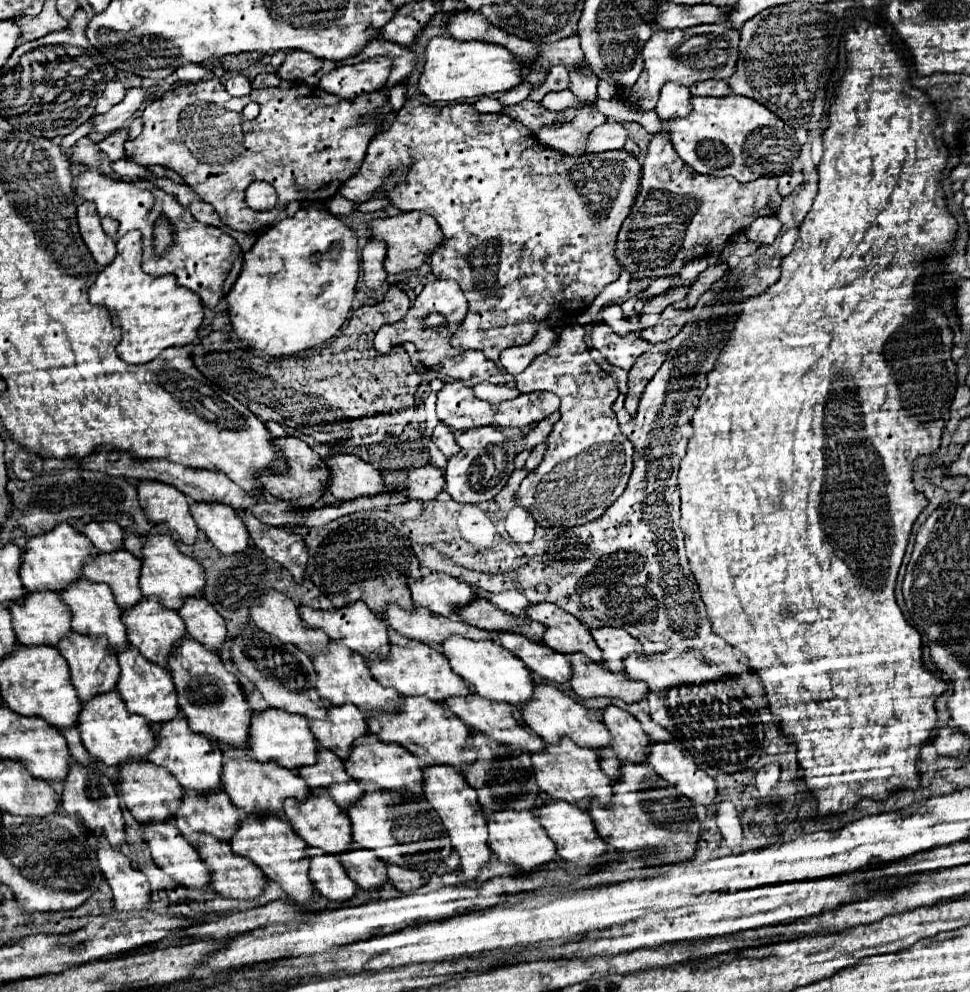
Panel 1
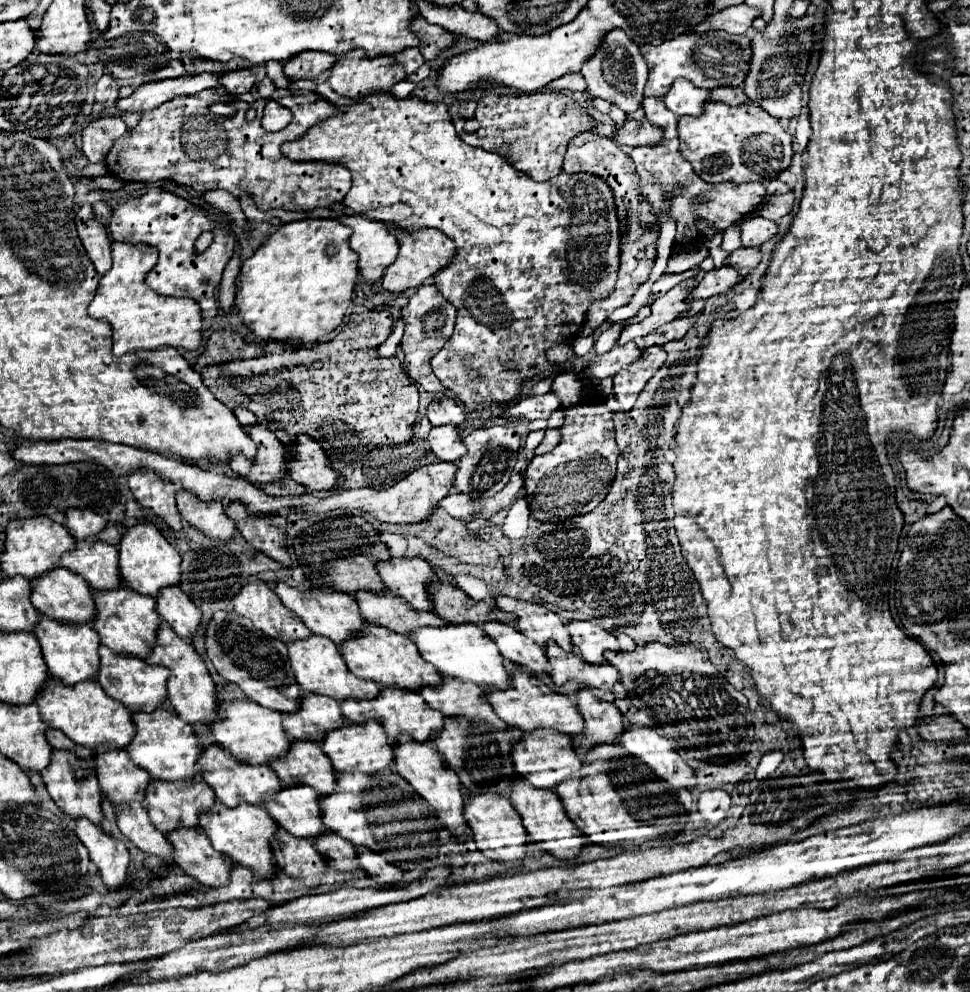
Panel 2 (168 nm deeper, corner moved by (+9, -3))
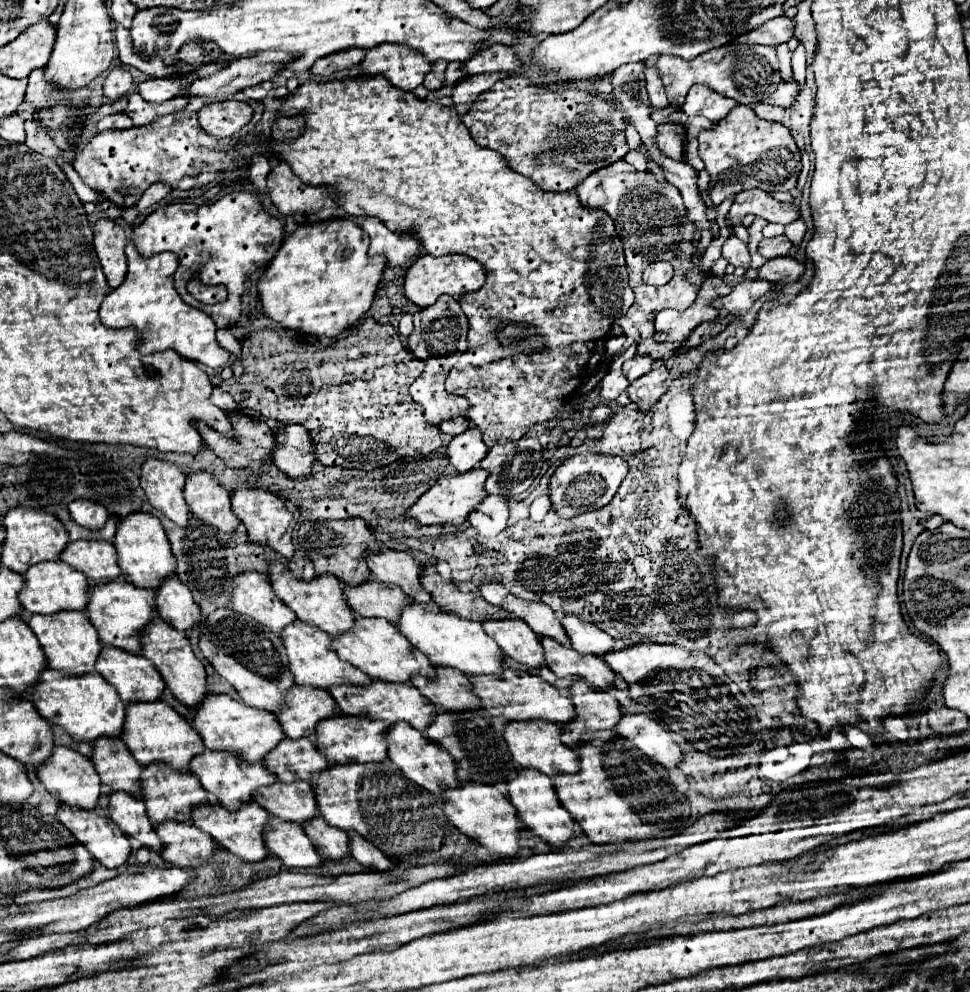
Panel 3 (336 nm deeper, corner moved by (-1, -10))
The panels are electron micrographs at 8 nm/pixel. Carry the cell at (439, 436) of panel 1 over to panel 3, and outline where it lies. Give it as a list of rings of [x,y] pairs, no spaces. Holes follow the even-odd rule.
[[[470,428],[450,440],[450,444],[446,446],[446,454],[458,472],[468,472],[470,468],[476,468],[488,454],[488,446],[482,442],[480,430]]]

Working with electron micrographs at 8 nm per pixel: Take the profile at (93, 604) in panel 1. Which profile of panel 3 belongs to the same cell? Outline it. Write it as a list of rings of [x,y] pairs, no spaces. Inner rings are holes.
[[[54,560],[50,564],[34,564],[34,568],[26,572],[24,580],[26,584],[20,590],[20,602],[24,610],[30,614],[54,614],[60,610],[78,610],[78,612],[86,610],[86,602],[90,598],[90,582],[82,572],[70,568],[62,560]]]

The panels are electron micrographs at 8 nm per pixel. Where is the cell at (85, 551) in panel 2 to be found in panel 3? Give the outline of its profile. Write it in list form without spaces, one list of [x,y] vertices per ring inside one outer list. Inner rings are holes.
[[[104,540],[70,542],[66,546],[66,552],[62,552],[60,560],[84,572],[92,584],[110,582],[122,574],[114,544],[104,542]]]

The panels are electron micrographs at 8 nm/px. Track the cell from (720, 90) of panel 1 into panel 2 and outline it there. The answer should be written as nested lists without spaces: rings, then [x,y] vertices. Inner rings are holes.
[[[736,87],[736,89],[714,89],[712,91],[712,99],[714,101],[724,101],[728,105],[742,105],[742,103],[748,103],[748,97],[744,93],[742,87]]]

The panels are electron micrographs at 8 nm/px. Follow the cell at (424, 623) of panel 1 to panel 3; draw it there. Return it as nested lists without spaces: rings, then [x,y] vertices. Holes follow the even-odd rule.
[[[368,580],[362,586],[346,588],[346,602],[358,616],[384,618],[392,624],[400,620],[400,614],[406,606],[414,604],[414,600],[398,586],[382,584],[378,580]]]

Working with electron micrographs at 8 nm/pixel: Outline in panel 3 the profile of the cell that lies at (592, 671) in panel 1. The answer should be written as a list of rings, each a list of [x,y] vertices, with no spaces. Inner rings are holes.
[[[540,638],[540,640],[544,646],[544,652],[546,652],[546,664],[556,676],[564,678],[568,674],[574,674],[586,682],[592,678],[592,684],[600,686],[600,688],[604,688],[608,682],[612,684],[614,674],[608,672],[608,668],[606,668],[608,664],[602,658],[578,654],[572,648],[566,648],[566,646],[558,644],[556,640],[550,640],[550,638]],[[596,666],[598,666],[598,674],[596,674]],[[590,668],[592,668],[592,672],[590,672]]]

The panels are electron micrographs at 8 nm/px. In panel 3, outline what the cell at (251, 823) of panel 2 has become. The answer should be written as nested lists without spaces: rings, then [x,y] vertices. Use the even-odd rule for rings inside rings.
[[[254,802],[244,804],[238,812],[230,812],[230,810],[222,808],[220,804],[202,804],[202,806],[194,808],[194,816],[192,816],[194,826],[198,826],[206,834],[210,834],[222,848],[240,856],[246,862],[258,862],[268,856],[268,848],[264,844],[264,824],[268,820],[270,820],[270,814]]]

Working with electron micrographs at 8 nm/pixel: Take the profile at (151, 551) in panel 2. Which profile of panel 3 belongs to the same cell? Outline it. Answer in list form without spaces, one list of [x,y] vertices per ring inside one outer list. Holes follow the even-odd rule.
[[[130,514],[126,520],[120,522],[114,546],[118,550],[118,564],[122,570],[122,576],[138,586],[138,588],[152,588],[156,590],[164,580],[176,576],[176,558],[172,554],[170,542],[166,538],[166,532],[160,524],[160,520],[152,514]]]

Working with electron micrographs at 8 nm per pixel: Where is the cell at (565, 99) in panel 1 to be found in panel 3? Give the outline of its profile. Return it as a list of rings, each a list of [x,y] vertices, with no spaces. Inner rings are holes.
[[[736,106],[714,128],[700,130],[698,154],[710,174],[710,198],[720,204],[724,198],[732,198],[740,190],[762,188],[766,192],[792,190],[796,186],[802,162],[800,150],[786,126],[780,122],[760,120],[750,106]]]

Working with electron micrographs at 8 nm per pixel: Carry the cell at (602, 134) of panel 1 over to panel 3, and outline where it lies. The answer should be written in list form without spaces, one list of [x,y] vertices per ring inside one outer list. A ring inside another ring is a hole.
[[[660,124],[654,136],[660,152],[672,160],[682,160],[684,156],[684,138],[686,130],[682,124]]]

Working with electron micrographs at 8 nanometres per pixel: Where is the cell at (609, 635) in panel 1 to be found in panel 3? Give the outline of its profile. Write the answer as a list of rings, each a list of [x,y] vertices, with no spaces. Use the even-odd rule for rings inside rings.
[[[566,614],[562,618],[562,626],[566,630],[566,634],[570,636],[572,648],[580,654],[596,654],[596,656],[604,656],[606,652],[614,650],[614,638],[610,634],[606,634],[604,630],[600,630],[598,626],[580,620],[574,614]]]

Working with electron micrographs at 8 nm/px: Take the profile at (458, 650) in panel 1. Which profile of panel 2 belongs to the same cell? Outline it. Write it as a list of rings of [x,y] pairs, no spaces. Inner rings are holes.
[[[448,623],[442,627],[420,627],[414,629],[408,637],[416,643],[420,655],[446,677],[456,677],[460,681],[472,681],[482,687],[488,685],[496,689],[506,689],[510,683],[508,671],[504,669],[504,657],[500,655],[494,641],[484,633],[480,625]]]

